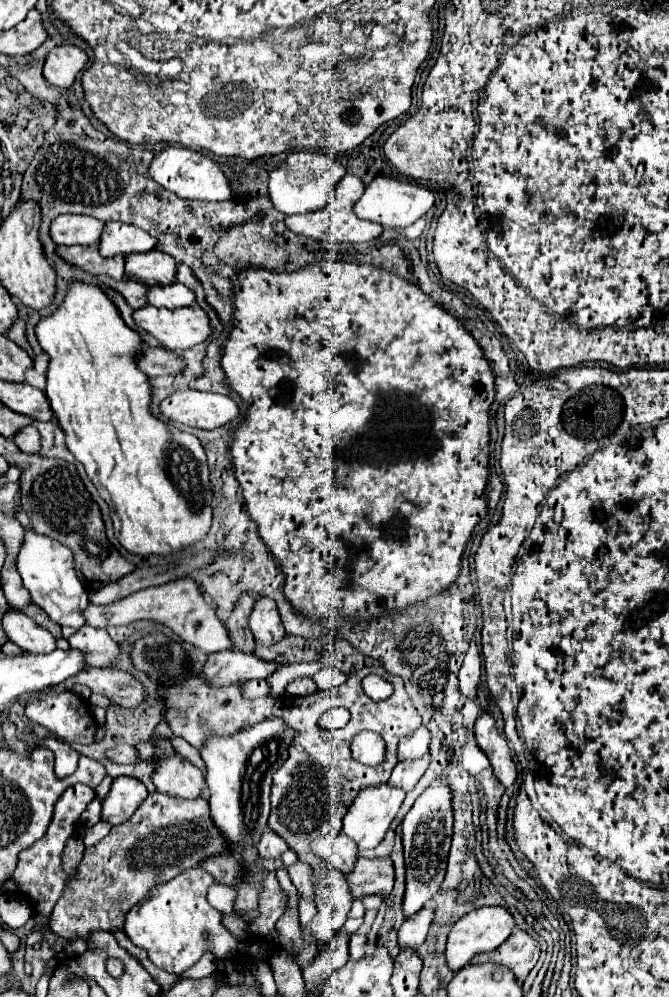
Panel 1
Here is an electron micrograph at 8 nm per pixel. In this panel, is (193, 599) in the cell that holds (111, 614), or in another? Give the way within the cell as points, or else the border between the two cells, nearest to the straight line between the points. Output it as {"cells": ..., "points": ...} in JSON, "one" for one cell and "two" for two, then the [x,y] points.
{"cells":"one","points":[[153,604]]}

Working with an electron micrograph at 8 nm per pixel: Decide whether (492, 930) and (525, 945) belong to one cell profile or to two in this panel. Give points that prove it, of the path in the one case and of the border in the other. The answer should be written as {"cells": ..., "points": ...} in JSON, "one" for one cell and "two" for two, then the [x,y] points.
{"cells":"two","points":[[471,963],[471,960],[477,954],[487,953],[495,950],[495,948],[499,948],[516,927]]}

